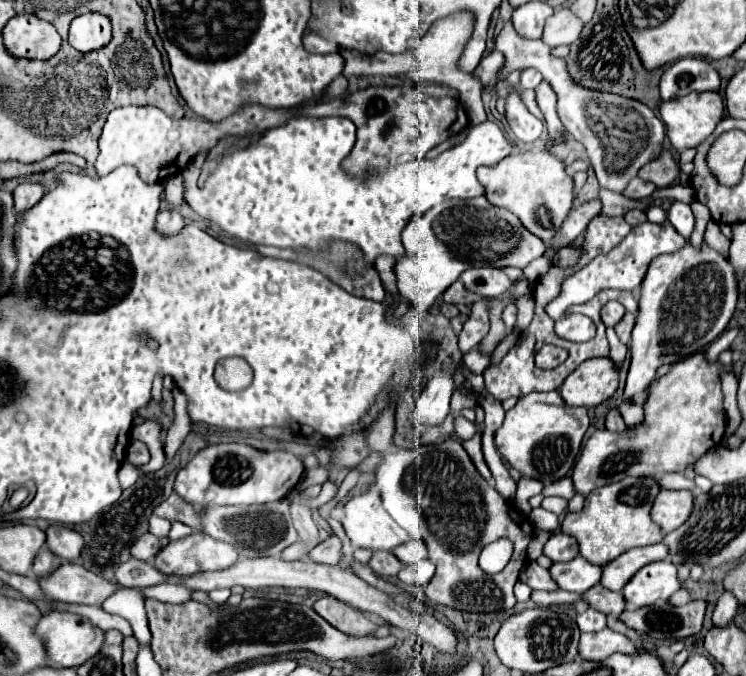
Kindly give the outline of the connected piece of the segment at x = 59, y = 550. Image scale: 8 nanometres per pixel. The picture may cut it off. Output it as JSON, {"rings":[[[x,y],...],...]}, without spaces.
{"rings":[[[52,525],[52,527],[48,527],[46,535],[48,535],[48,541],[46,541],[48,549],[54,555],[58,555],[60,559],[70,563],[80,557],[82,547],[84,547],[84,539],[74,529],[68,529],[62,525]]]}

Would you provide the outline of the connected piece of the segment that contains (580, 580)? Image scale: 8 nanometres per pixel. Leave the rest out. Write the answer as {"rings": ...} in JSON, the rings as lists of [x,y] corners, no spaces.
{"rings":[[[576,557],[566,563],[554,563],[550,567],[550,573],[560,589],[584,595],[588,589],[600,583],[602,567],[588,563],[584,557]]]}

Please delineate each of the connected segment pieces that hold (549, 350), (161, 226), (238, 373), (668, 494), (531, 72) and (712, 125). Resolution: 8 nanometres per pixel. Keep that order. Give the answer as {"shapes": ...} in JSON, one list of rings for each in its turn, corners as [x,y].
{"shapes":[[[[542,345],[535,354],[535,365],[540,369],[556,369],[568,357],[568,351],[556,345]]],[[[166,209],[166,211],[160,211],[160,213],[158,213],[158,219],[156,219],[156,229],[158,229],[158,231],[168,233],[168,235],[174,235],[174,233],[178,233],[182,227],[184,227],[184,217],[180,215],[180,211],[176,211],[176,209]]],[[[222,359],[216,365],[216,383],[226,391],[240,391],[253,379],[252,368],[244,359]]],[[[660,491],[652,507],[652,519],[662,527],[664,535],[686,523],[694,509],[692,491]]],[[[526,69],[520,77],[520,87],[522,89],[536,89],[540,81],[542,81],[542,75],[536,69]]],[[[704,91],[704,93],[692,93],[672,99],[672,101],[662,101],[660,105],[660,117],[666,125],[666,135],[674,149],[688,149],[688,147],[698,147],[718,125],[718,121],[724,115],[724,99],[718,91]]]]}

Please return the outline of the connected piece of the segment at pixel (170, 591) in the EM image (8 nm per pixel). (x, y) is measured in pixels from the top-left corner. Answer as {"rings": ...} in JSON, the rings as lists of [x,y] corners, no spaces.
{"rings":[[[154,585],[140,589],[144,599],[156,599],[162,603],[184,603],[190,599],[192,591],[184,591],[184,587],[168,587],[168,585]]]}

